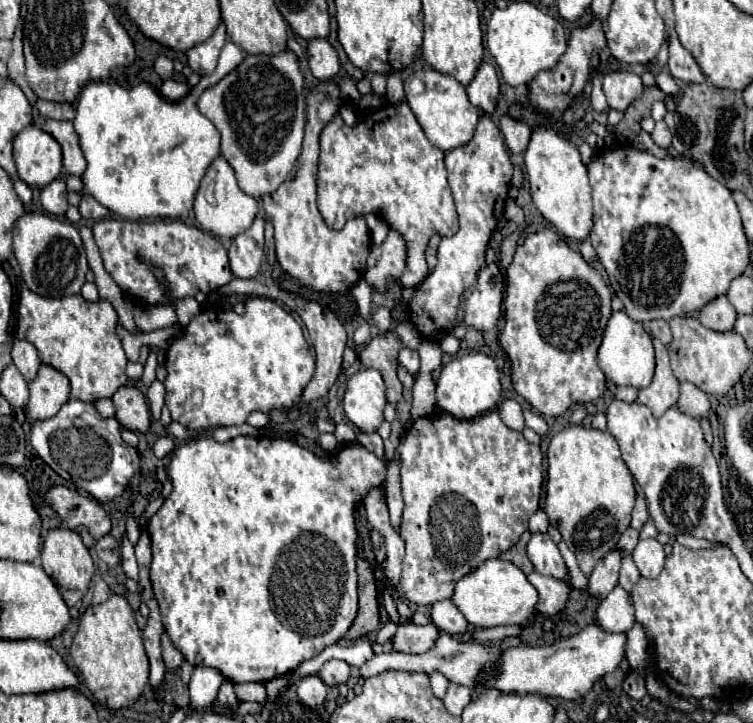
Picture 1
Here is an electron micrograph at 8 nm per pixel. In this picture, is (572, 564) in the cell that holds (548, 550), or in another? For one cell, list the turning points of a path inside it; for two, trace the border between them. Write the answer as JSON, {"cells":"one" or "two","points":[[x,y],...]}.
{"cells":"two","points":[[558,544],[559,551],[566,563],[567,569],[569,570],[569,581]]}

